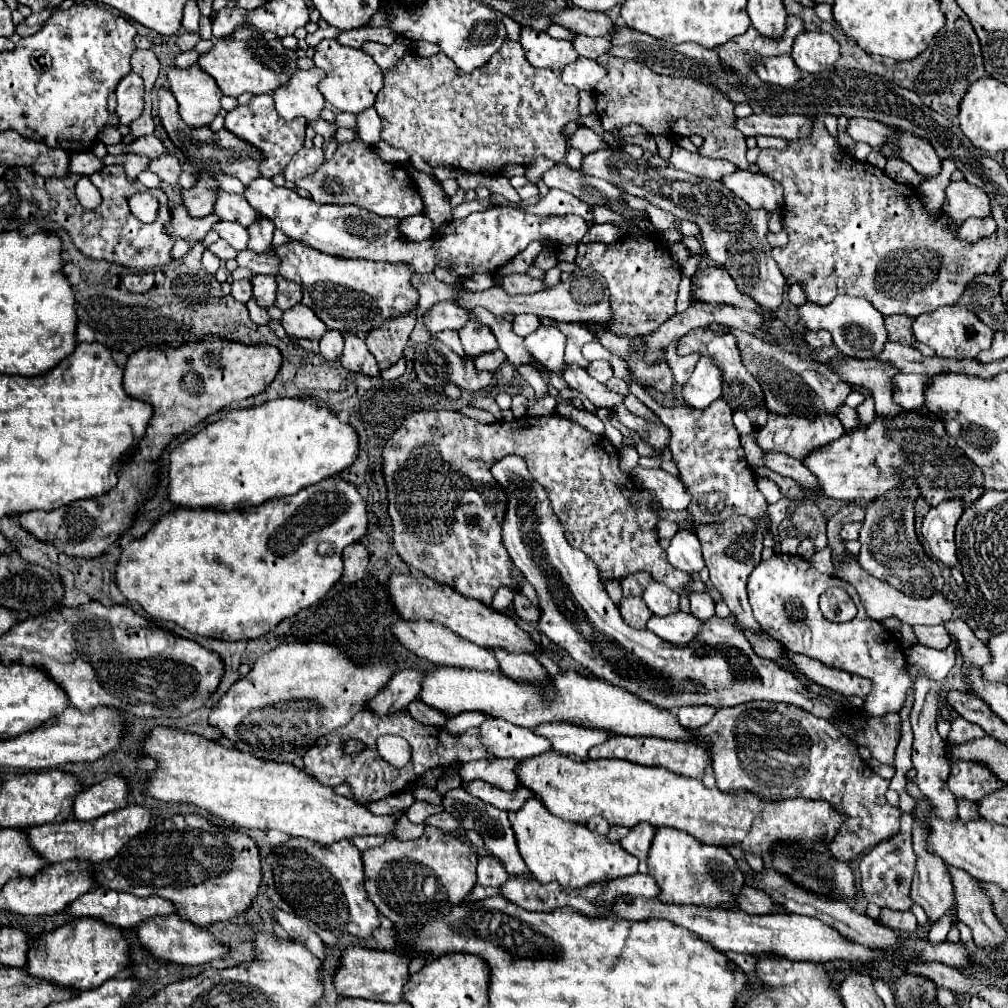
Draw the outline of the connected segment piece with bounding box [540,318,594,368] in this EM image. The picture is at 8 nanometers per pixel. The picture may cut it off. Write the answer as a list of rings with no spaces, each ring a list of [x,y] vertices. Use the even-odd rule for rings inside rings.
[[[540,318],[542,324],[554,324],[560,332],[564,332],[566,336],[566,362],[568,364],[578,364],[582,368],[586,368],[586,364],[590,364],[582,354],[580,348],[584,342],[590,342],[594,336],[584,328],[584,324],[580,322],[568,322],[568,324],[560,324],[560,322],[552,322],[550,318]]]

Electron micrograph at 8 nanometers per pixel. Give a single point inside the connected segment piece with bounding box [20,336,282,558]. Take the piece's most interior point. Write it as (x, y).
(187, 384)

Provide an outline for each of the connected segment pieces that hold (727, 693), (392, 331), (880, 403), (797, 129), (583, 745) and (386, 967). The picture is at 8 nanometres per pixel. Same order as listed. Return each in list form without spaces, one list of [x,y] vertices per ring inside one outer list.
[[[504,456],[502,460],[498,460],[498,464],[494,464],[492,472],[498,484],[508,494],[508,512],[502,524],[502,542],[512,562],[516,564],[516,568],[524,574],[524,578],[538,592],[540,612],[542,612],[540,630],[560,648],[564,648],[576,662],[588,668],[598,680],[624,688],[626,692],[664,710],[682,708],[682,706],[698,706],[698,704],[720,708],[720,706],[744,704],[750,700],[768,700],[768,702],[796,704],[812,712],[814,716],[826,718],[826,720],[838,716],[840,708],[836,704],[808,692],[798,680],[794,680],[794,676],[790,676],[790,672],[778,668],[776,664],[772,664],[772,660],[762,660],[760,656],[754,656],[754,650],[750,648],[748,640],[744,640],[744,636],[734,628],[734,624],[730,624],[728,618],[712,616],[704,624],[704,630],[700,632],[698,640],[692,640],[688,646],[682,646],[682,648],[676,648],[674,644],[662,640],[660,636],[654,636],[650,630],[630,628],[622,620],[608,592],[604,590],[598,578],[596,564],[582,550],[576,550],[566,542],[562,526],[550,508],[550,500],[544,488],[530,476],[524,460],[520,456]]]
[[[412,308],[410,312],[384,320],[382,326],[376,326],[366,332],[364,336],[366,346],[374,354],[380,370],[390,368],[402,358],[410,332],[414,330],[414,324],[416,324],[416,312],[418,308]]]
[[[846,360],[838,366],[838,376],[846,380],[848,384],[860,384],[864,388],[872,390],[872,398],[876,402],[876,414],[880,416],[896,416],[902,412],[898,404],[890,400],[890,376],[896,374],[896,370],[888,364],[872,362],[872,360]]]
[[[752,114],[748,118],[738,118],[736,128],[744,136],[780,136],[786,140],[802,140],[812,134],[814,120],[800,114]]]
[[[568,722],[538,724],[534,732],[546,736],[552,742],[556,752],[576,754],[582,760],[588,758],[588,752],[592,746],[598,746],[614,736],[614,732],[606,728],[586,728],[586,726],[576,726]]]
[[[352,946],[342,958],[342,966],[334,978],[336,990],[348,998],[364,998],[364,1000],[380,1000],[380,1002],[404,1002],[402,986],[410,978],[410,958],[396,956],[384,950],[368,950],[362,946]]]

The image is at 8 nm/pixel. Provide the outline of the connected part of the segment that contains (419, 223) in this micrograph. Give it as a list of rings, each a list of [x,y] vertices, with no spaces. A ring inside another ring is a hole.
[[[424,214],[408,216],[398,222],[398,232],[406,242],[424,242],[432,236],[432,222]]]

